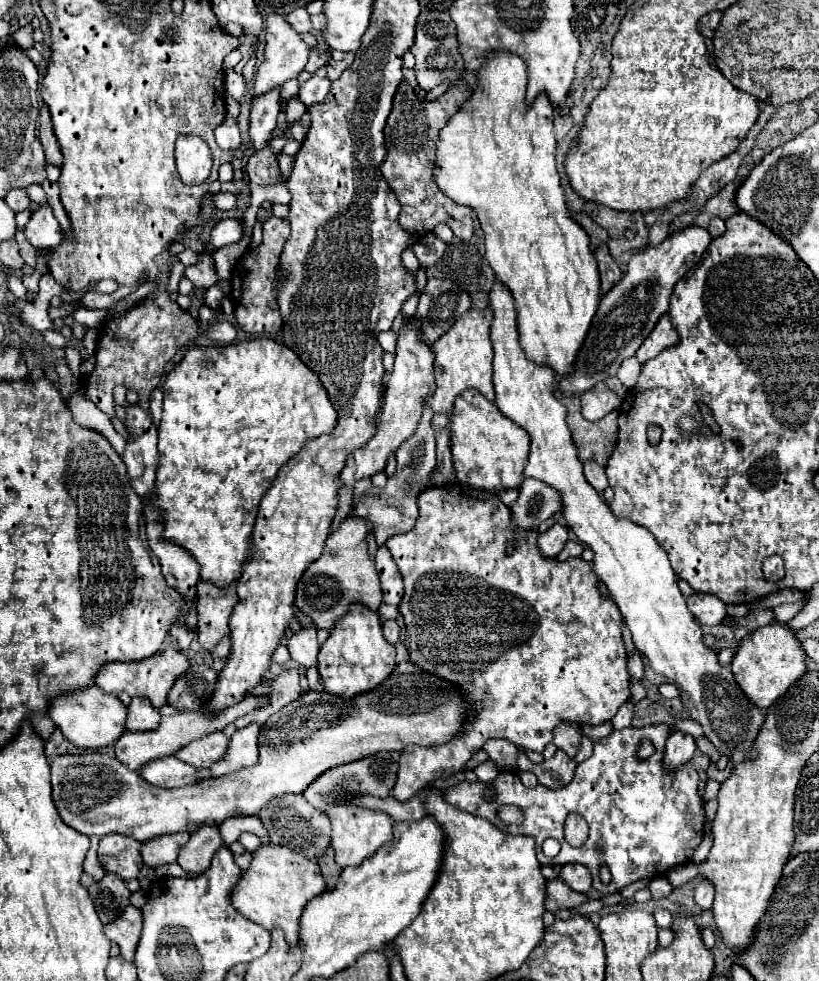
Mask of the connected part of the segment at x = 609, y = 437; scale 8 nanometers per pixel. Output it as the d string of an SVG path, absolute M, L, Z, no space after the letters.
M557 389L557 399L563 401L567 407L567 425L573 433L573 441L579 451L581 461L597 461L599 465L605 465L615 443L617 443L617 411L611 411L601 421L591 423L585 421L581 415L581 405L577 397L563 397Z

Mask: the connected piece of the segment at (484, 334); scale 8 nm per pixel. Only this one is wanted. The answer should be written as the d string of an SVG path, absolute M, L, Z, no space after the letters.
M469 309L465 315L461 315L453 327L437 339L431 349L435 353L435 393L429 399L429 407L435 413L451 413L455 399L467 391L467 389L477 389L483 393L491 403L495 401L495 391L491 383L491 363L493 363L493 345L489 339L489 327L491 327L493 313L491 309Z

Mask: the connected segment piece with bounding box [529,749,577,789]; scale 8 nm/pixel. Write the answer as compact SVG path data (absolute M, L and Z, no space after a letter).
M557 749L557 753L549 761L539 763L537 767L529 767L529 771L537 775L541 785L557 789L557 787L565 787L573 779L575 767L577 763L565 751Z

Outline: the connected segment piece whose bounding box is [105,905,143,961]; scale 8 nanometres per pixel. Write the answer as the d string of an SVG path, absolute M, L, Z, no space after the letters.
M129 905L121 917L117 917L113 923L105 925L105 935L119 945L121 955L127 961L133 961L137 945L139 945L139 937L141 937L141 929L143 929L143 915L137 907Z

